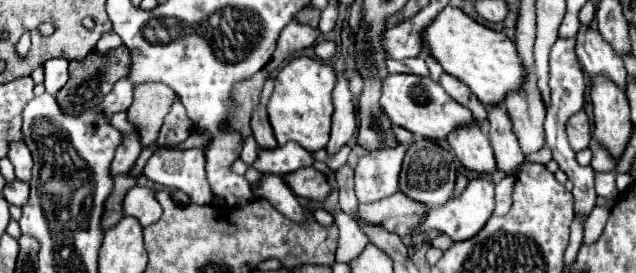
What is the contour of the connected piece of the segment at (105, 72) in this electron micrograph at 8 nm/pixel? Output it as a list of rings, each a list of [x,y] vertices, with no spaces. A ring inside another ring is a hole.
[[[125,45],[113,49],[107,55],[99,55],[93,51],[87,55],[85,61],[69,63],[69,81],[65,83],[65,87],[61,87],[61,91],[57,91],[55,99],[67,115],[79,115],[79,113],[99,105],[103,101],[103,97],[113,89],[113,85],[119,79],[123,79],[125,75],[129,75],[129,67],[131,67],[131,55]]]

